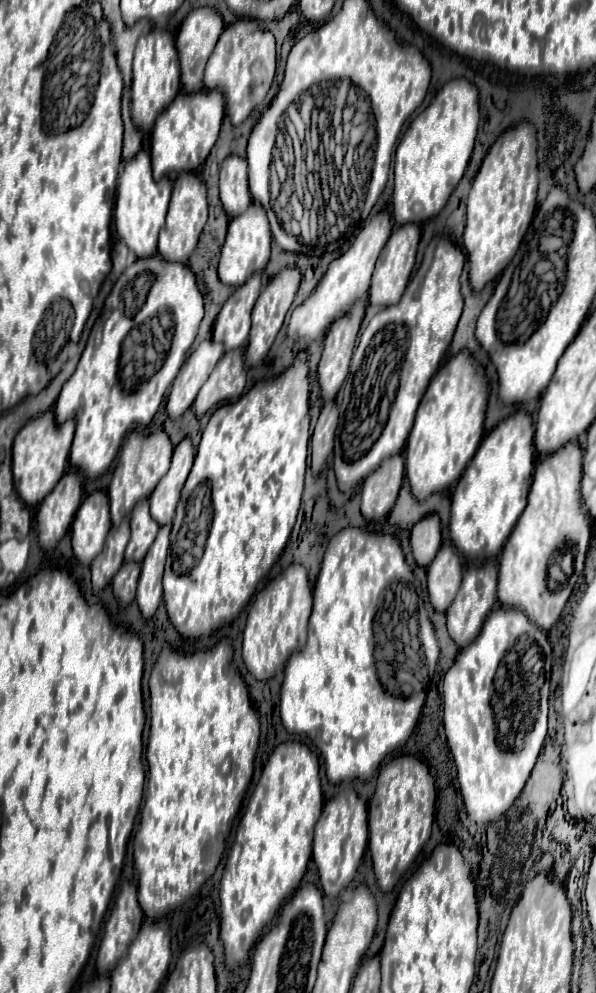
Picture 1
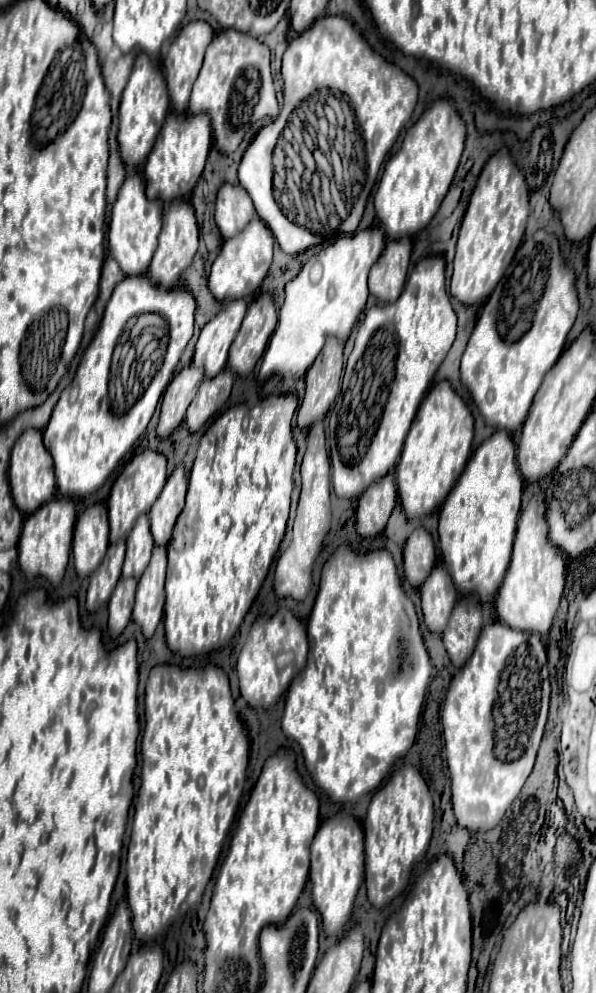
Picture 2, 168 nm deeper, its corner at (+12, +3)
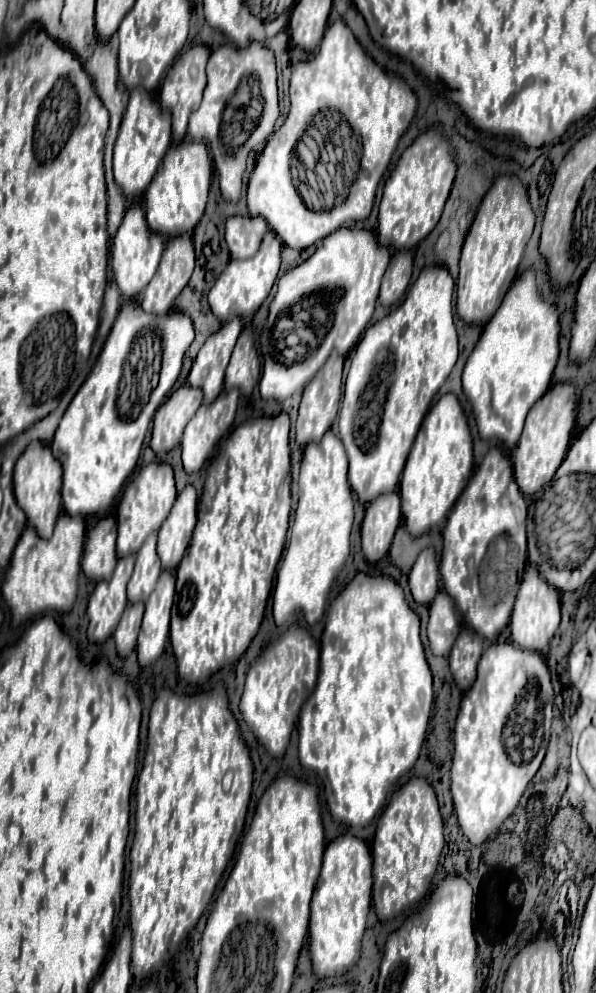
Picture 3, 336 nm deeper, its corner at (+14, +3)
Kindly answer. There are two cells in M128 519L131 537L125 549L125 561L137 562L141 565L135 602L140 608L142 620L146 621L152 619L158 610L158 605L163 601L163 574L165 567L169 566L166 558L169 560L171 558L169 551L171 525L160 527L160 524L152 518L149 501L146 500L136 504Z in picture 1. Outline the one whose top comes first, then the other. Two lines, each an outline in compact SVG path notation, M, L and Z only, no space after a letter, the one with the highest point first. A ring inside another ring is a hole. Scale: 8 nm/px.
M146 500L136 504L128 519L131 537L125 549L125 561L141 565L160 530L160 524L152 518L149 501Z
M164 525L146 553L141 564L135 602L140 608L142 620L150 620L156 614L158 605L163 601L163 574L169 566L166 558L171 558L169 548L171 525Z

